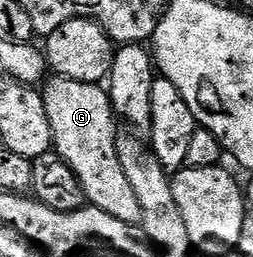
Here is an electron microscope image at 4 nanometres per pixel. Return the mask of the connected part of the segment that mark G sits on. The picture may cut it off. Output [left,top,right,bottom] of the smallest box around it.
[41,76,141,225]

